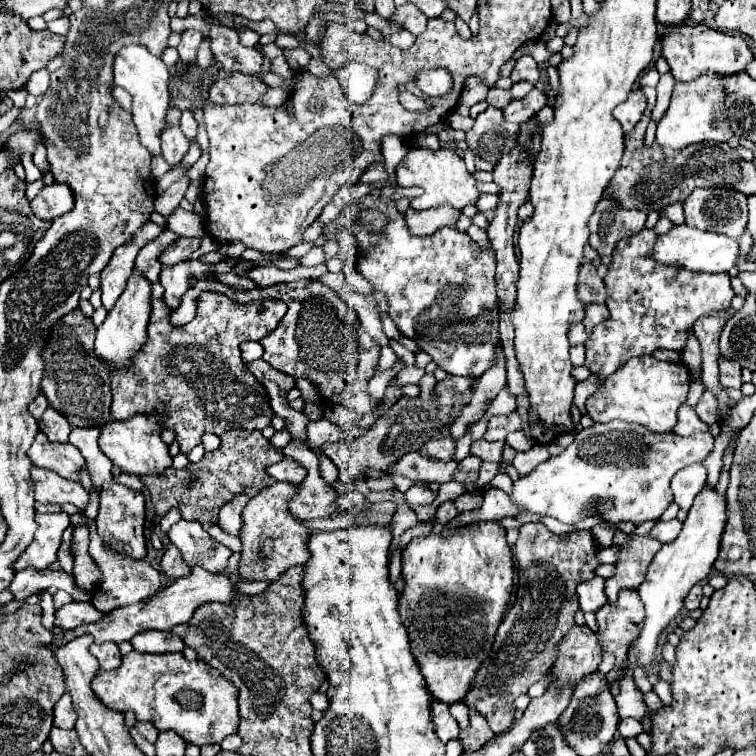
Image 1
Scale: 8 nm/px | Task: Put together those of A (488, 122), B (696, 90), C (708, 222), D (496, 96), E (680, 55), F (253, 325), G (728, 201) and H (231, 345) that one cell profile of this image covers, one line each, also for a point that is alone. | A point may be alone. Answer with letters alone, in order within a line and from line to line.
A
B
C G
D
E
F H

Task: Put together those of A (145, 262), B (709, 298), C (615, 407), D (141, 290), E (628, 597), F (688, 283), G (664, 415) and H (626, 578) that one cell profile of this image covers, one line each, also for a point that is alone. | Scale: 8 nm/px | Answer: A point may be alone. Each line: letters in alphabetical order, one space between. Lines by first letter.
A
B F
C G
D
E
H

